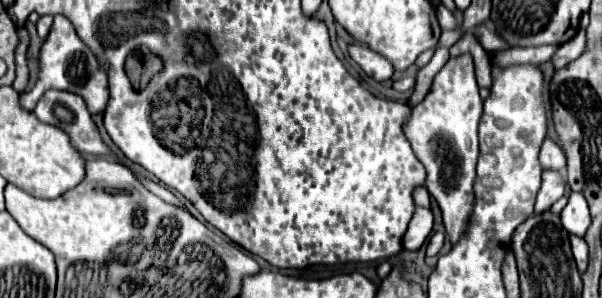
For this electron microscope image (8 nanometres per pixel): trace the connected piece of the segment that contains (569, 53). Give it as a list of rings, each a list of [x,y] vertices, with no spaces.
[[[584,28],[578,30],[578,34],[574,38],[570,38],[568,42],[564,42],[564,46],[560,46],[560,50],[556,52],[556,56],[552,58],[554,62],[554,68],[562,68],[566,64],[570,64],[572,60],[576,60],[582,52],[586,50],[586,34],[584,34]]]

